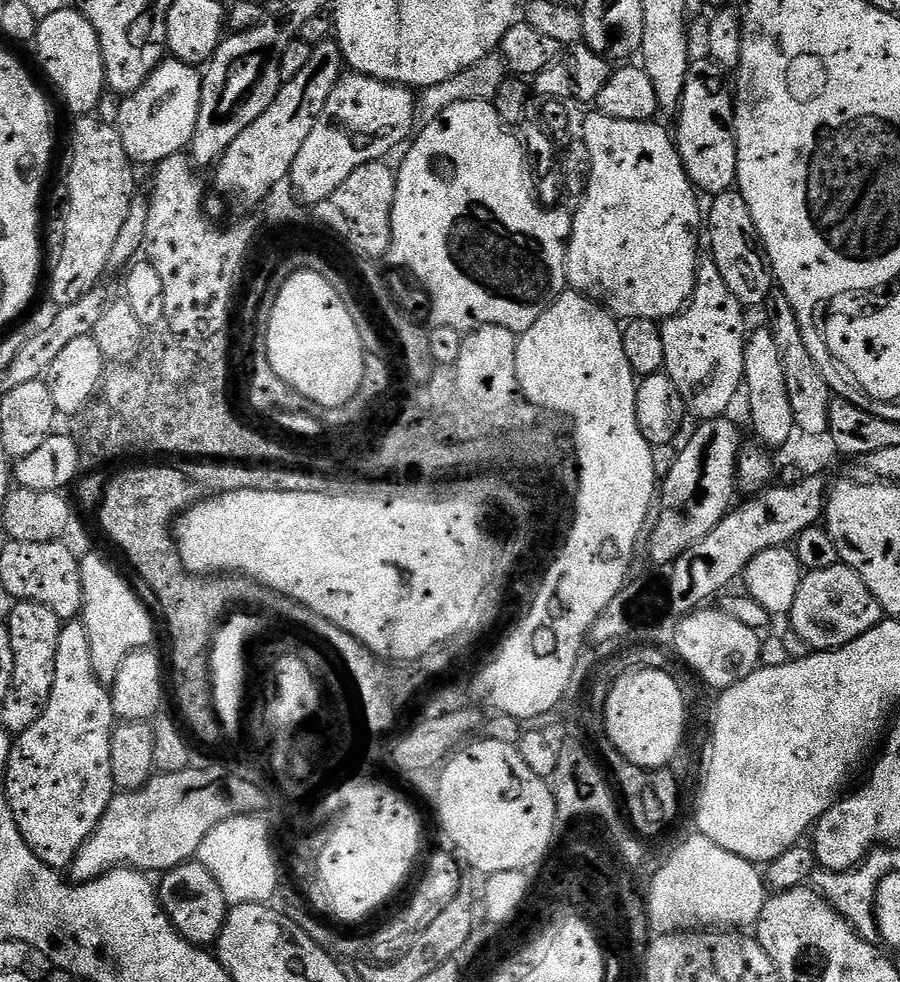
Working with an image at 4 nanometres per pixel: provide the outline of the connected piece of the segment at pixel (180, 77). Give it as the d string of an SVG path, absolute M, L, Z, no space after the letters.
M165 58L138 91L119 101L120 113L114 119L114 127L133 165L158 165L166 158L181 155L191 145L198 126L203 85L204 77L199 67Z

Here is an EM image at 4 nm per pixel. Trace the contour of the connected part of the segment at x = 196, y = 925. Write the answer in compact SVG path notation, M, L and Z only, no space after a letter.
M189 862L180 864L177 868L173 868L171 872L163 873L162 879L158 884L158 899L176 931L186 937L190 943L197 946L212 946L220 939L220 931L224 929L224 919L227 918L230 911L230 905L227 898L222 894L222 886L218 886L218 882L214 878L214 874L210 874L208 865L199 862Z

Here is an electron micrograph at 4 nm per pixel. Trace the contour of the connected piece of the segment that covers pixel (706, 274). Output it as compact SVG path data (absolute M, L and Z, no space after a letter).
M711 258L699 261L696 288L688 307L671 320L660 324L664 372L678 386L684 407L697 416L697 421L714 420L725 415L744 383L745 305L726 286L718 266Z

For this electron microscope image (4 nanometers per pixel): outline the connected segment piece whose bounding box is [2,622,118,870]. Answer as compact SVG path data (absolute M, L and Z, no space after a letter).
M68 622L61 627L58 640L58 662L54 668L54 674L54 690L48 699L48 706L42 714L42 718L30 730L21 732L15 737L12 753L8 759L8 775L3 777L2 786L8 791L8 805L16 819L18 830L29 847L36 849L36 857L46 866L57 870L68 870L71 869L84 844L95 834L96 828L102 822L112 802L112 797L117 795L118 789L114 782L114 770L112 769L112 730L117 727L118 721L116 719L116 711L112 705L111 691L104 687L94 674L94 662L90 654L90 638L86 634L83 623Z

